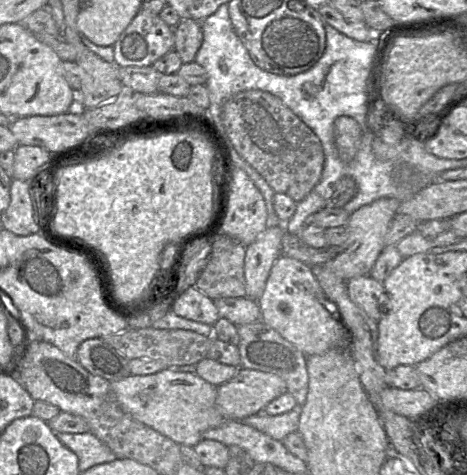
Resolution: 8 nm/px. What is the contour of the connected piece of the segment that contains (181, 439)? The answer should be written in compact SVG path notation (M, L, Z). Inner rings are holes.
M167 368L150 375L130 375L110 384L125 412L179 445L194 447L205 431L225 422L215 407L217 387L196 373Z

